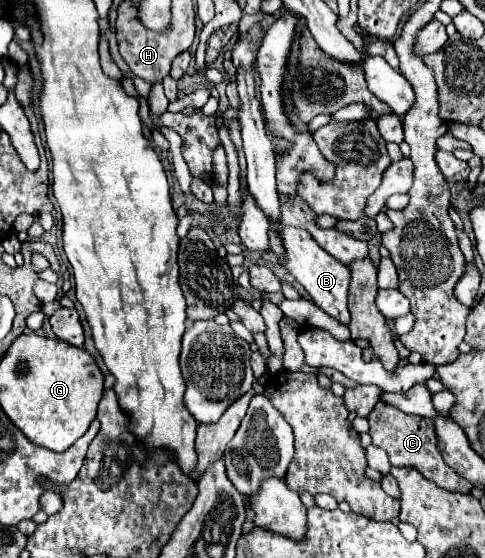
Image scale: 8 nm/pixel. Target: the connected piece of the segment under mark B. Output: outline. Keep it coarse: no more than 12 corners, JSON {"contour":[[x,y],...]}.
{"contour":[[282,225],[288,267],[310,299],[350,323],[350,267],[306,229]]}

